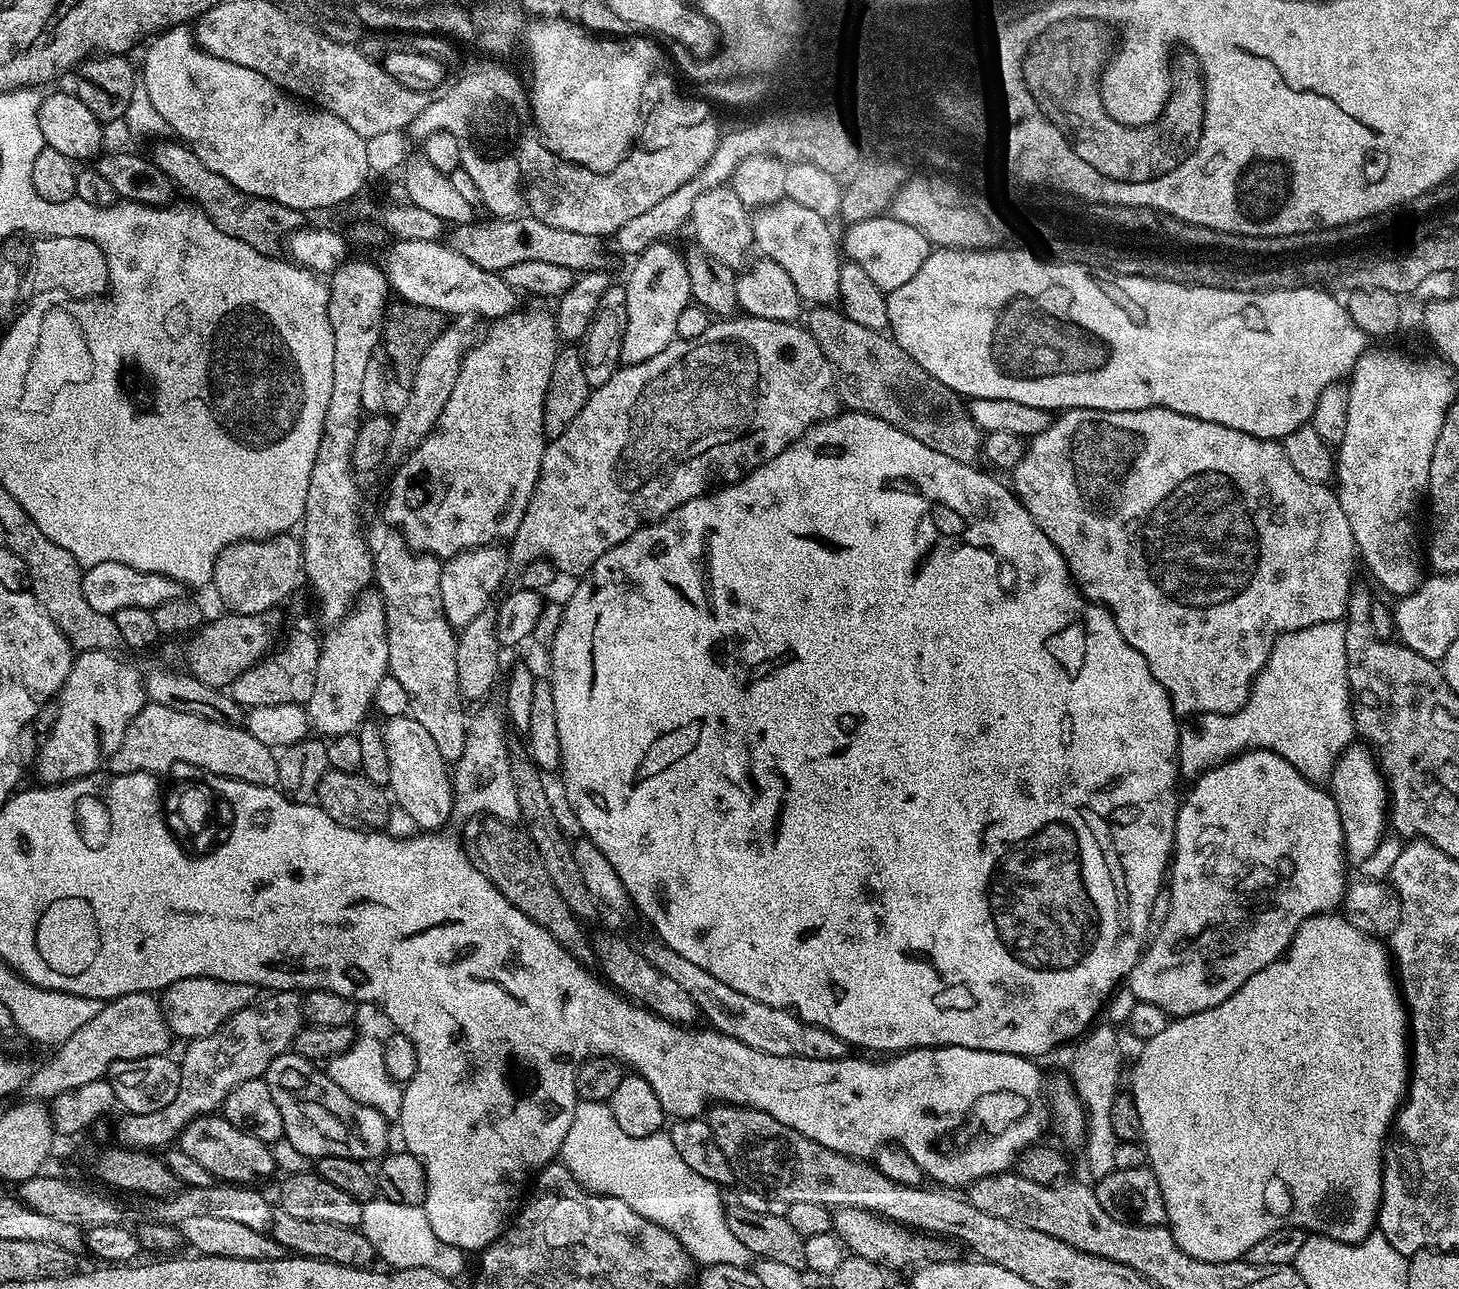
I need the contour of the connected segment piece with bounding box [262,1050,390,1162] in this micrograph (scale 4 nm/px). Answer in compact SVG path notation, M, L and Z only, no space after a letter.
M289 1050L270 1062L262 1078L266 1086L270 1086L270 1094L282 1114L284 1139L289 1140L294 1150L303 1156L337 1156L376 1162L389 1151L390 1120L379 1110L350 1098L346 1091L339 1089L331 1080L327 1071L313 1061Z

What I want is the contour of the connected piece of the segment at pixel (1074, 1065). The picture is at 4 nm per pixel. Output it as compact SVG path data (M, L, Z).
M1108 1026L1091 1029L1077 1046L1068 1070L1069 1079L1085 1108L1085 1143L1084 1154L1072 1176L1075 1183L1095 1186L1106 1174L1116 1170L1114 1166L1115 1151L1119 1144L1117 1134L1111 1125L1111 1109L1114 1098L1120 1091L1120 1070L1124 1059L1120 1052L1119 1033Z

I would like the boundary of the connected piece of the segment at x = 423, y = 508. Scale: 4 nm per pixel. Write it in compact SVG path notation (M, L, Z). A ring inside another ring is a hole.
M521 306L516 311L506 314L502 318L491 321L487 325L488 336L475 341L469 348L458 374L458 382L454 382L454 390L450 390L450 399L446 406L442 406L442 414L438 422L432 427L432 432L423 440L417 448L403 457L402 462L396 468L392 481L388 484L388 497L384 500L384 520L395 531L404 537L409 548L416 552L427 552L429 556L447 558L457 556L468 548L481 548L487 544L499 545L501 542L511 541L515 536L518 526L522 522L522 514L526 514L526 506L536 489L536 483L540 477L540 467L546 447L544 434L544 403L546 402L546 390L550 386L550 374L554 370L554 358L558 351L558 333L556 330L556 318L551 311L544 308L527 308Z

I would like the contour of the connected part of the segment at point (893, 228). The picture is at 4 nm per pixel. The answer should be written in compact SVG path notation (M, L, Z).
M890 214L870 218L868 221L849 223L842 232L842 252L851 263L862 266L870 278L886 294L893 292L898 286L910 282L914 274L926 262L930 245L927 238L914 226L906 226L906 222L898 222Z

